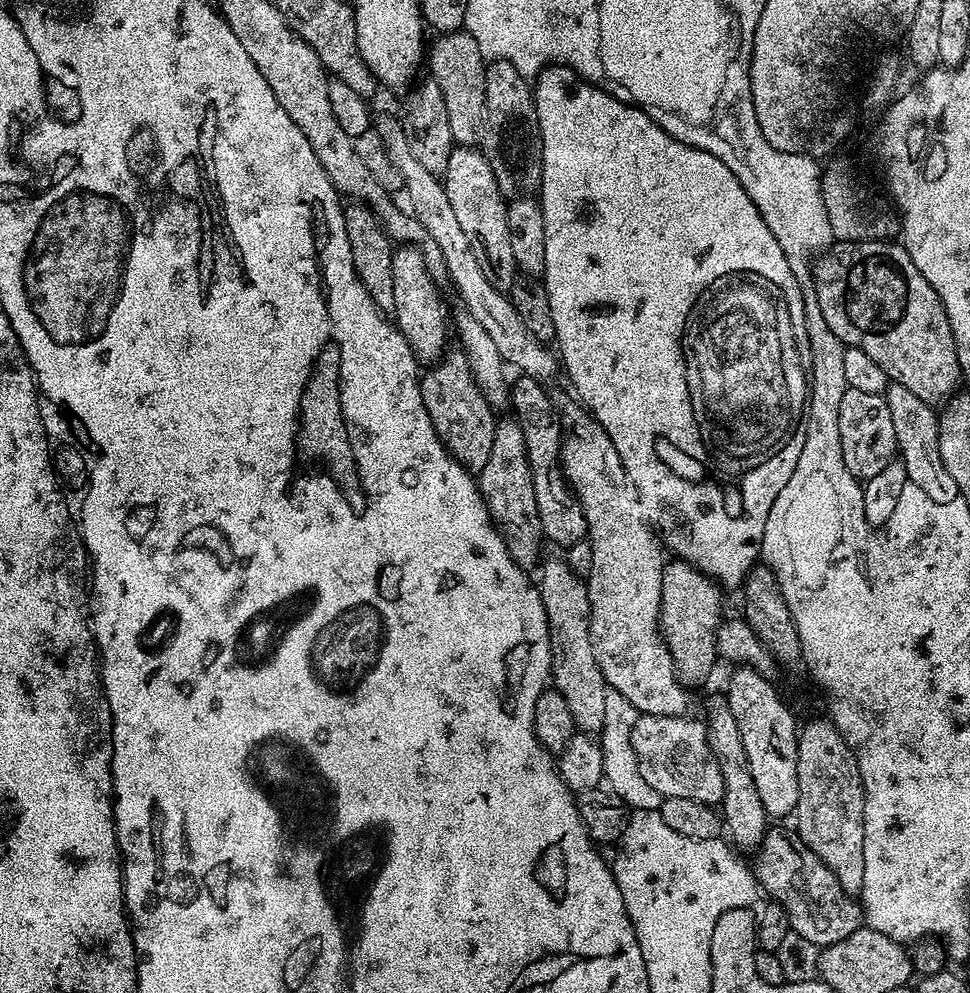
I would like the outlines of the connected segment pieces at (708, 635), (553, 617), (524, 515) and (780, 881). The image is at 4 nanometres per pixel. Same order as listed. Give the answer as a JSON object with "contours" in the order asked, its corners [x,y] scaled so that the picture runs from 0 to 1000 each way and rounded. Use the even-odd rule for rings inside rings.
{"contours":[[[[695,562],[686,567],[682,578],[682,606],[679,608],[680,637],[689,648],[701,688],[708,693],[724,690],[731,683],[736,669],[740,667],[738,634],[745,619],[743,597],[745,595],[737,584],[710,566]]],[[[562,563],[556,569],[557,584],[555,580],[555,591],[559,602],[559,610],[563,614],[565,641],[569,652],[569,680],[567,685],[573,696],[579,699],[579,703],[584,703],[584,711],[588,713],[588,719],[594,728],[595,734],[599,737],[614,739],[618,738],[619,732],[623,730],[623,710],[627,690],[623,687],[623,680],[616,671],[616,663],[612,659],[612,651],[608,642],[606,590],[599,581],[592,578],[592,574],[588,574],[585,563],[564,564]]],[[[530,421],[512,422],[509,449],[505,452],[501,469],[497,469],[493,476],[493,486],[507,527],[515,535],[518,546],[522,546],[526,562],[530,562],[535,572],[552,573],[559,564],[557,548],[561,544],[561,535],[557,532],[555,506],[551,506],[551,485],[542,457],[542,441],[538,441],[538,429]]],[[[799,832],[793,833],[788,840],[784,853],[778,855],[779,870],[777,877],[779,889],[793,898],[795,905],[805,910],[812,921],[812,934],[827,941],[827,945],[839,949],[842,955],[855,955],[860,949],[868,949],[891,931],[891,916],[886,905],[864,892],[860,876],[826,848],[825,843],[815,837],[807,838]]]]}

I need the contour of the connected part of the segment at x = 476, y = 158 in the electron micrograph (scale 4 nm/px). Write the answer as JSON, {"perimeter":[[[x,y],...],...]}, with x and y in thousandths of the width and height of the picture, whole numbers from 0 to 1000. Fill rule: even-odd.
{"perimeter":[[[491,147],[467,148],[456,184],[460,199],[464,199],[464,208],[489,252],[489,260],[493,260],[497,277],[504,282],[505,288],[523,295],[534,281],[530,255],[526,253],[526,224],[522,224],[524,206],[522,198],[513,191],[513,183],[509,183],[509,171],[505,171],[505,163],[501,163],[498,152]]]}

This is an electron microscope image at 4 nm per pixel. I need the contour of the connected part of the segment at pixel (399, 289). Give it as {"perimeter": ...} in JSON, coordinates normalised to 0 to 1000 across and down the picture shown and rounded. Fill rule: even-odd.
{"perimeter":[[[412,248],[405,253],[404,259],[406,260],[406,312],[403,317],[406,319],[406,325],[419,340],[419,344],[423,344],[423,352],[429,354],[430,363],[434,365],[453,364],[463,349],[460,324],[462,322],[463,326],[464,320],[460,318],[458,302],[454,299],[453,292],[449,291],[453,290],[452,283],[443,276],[443,272],[439,272],[437,255],[432,250],[428,248]]]}

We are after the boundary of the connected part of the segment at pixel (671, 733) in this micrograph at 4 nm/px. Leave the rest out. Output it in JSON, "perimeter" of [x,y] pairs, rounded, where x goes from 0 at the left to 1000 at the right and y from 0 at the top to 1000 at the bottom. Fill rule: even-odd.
{"perimeter":[[[661,720],[656,727],[656,737],[652,740],[652,750],[661,767],[662,783],[678,796],[681,804],[691,802],[716,802],[725,810],[741,811],[746,804],[744,775],[734,762],[730,750],[730,737],[725,724],[712,725],[712,720],[677,721]],[[672,729],[676,729],[676,738],[671,741]]]}

